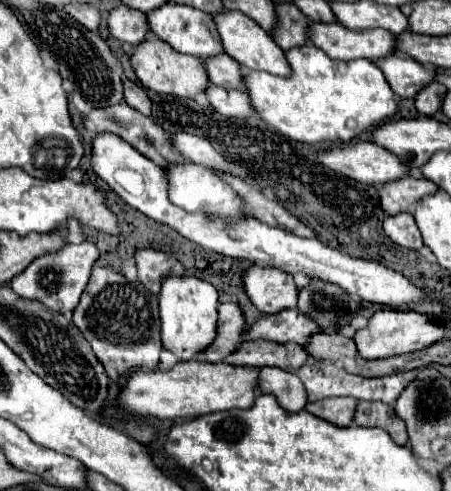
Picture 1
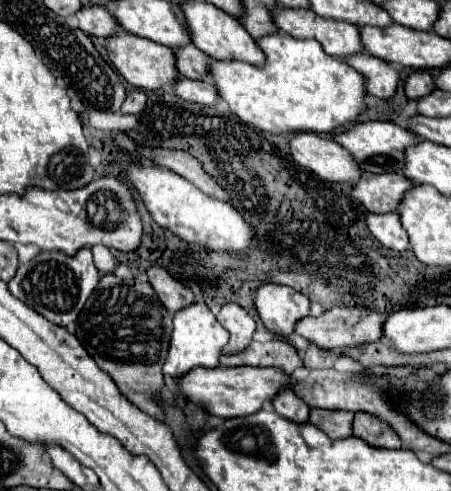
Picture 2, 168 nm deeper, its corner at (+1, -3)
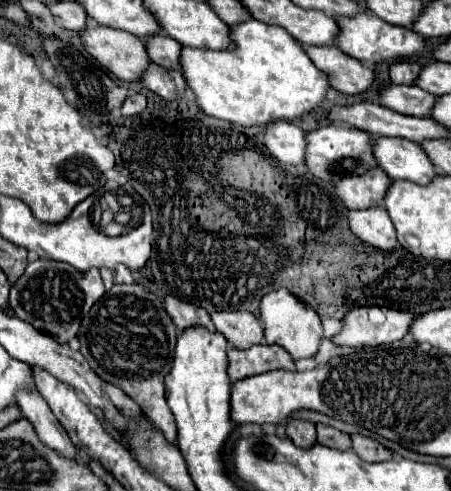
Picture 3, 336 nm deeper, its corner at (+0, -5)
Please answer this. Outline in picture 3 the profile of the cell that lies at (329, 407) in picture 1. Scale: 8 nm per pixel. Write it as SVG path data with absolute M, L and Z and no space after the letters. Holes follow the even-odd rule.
M316 424L318 430L318 442L328 446L328 448L338 448L338 450L346 450L352 448L350 444L350 436L332 428L332 426L324 426L324 424Z

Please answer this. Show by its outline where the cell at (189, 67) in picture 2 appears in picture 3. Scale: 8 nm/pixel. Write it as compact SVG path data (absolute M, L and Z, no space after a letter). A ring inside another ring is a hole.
M166 34L152 36L152 38L148 38L146 48L148 48L148 56L154 64L158 64L162 68L180 70L178 68L178 52L182 52L182 44L178 44L170 36L166 36Z

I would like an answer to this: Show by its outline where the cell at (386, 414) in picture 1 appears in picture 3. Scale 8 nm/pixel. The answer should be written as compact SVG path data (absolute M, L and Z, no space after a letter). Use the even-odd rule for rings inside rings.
M352 434L352 450L364 462L386 462L392 458L392 452L386 446L382 446L374 438L368 438L362 434Z

